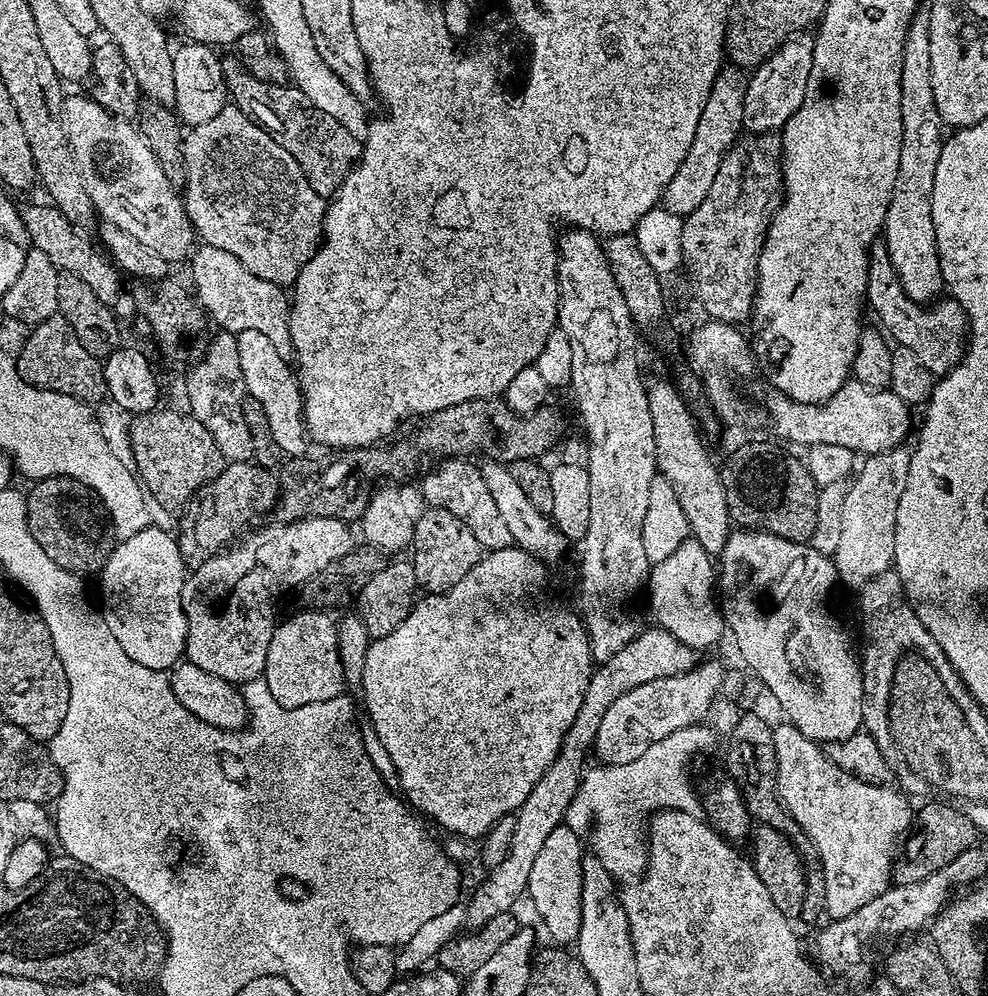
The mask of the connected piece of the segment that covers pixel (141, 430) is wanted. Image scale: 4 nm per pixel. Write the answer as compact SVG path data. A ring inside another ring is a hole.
M162 409L137 413L129 421L131 459L137 477L153 503L176 514L186 507L199 488L222 473L228 461L210 432L190 414Z

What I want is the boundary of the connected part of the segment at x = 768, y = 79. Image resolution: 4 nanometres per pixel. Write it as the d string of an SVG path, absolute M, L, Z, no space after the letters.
M797 34L788 40L774 54L757 64L748 76L746 98L744 99L743 127L749 133L776 132L783 129L786 121L802 106L808 93L810 66L814 60L813 37L808 34Z

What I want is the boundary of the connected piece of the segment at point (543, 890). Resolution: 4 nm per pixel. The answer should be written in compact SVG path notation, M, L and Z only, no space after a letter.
M559 824L546 838L542 850L538 850L538 859L530 869L527 895L532 896L532 904L540 914L546 931L552 935L551 943L556 946L575 945L582 926L582 862L586 848L580 845L581 833Z

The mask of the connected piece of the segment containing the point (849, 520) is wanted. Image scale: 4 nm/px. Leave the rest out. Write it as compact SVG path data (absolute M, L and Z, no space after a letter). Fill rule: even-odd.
M901 446L869 456L863 461L860 473L859 468L855 473L856 481L847 485L846 498L842 498L838 550L830 557L841 585L849 584L853 590L859 590L870 578L878 578L878 574L893 567L894 526L898 518L898 498L902 498L902 490L906 490L909 455L909 449Z

